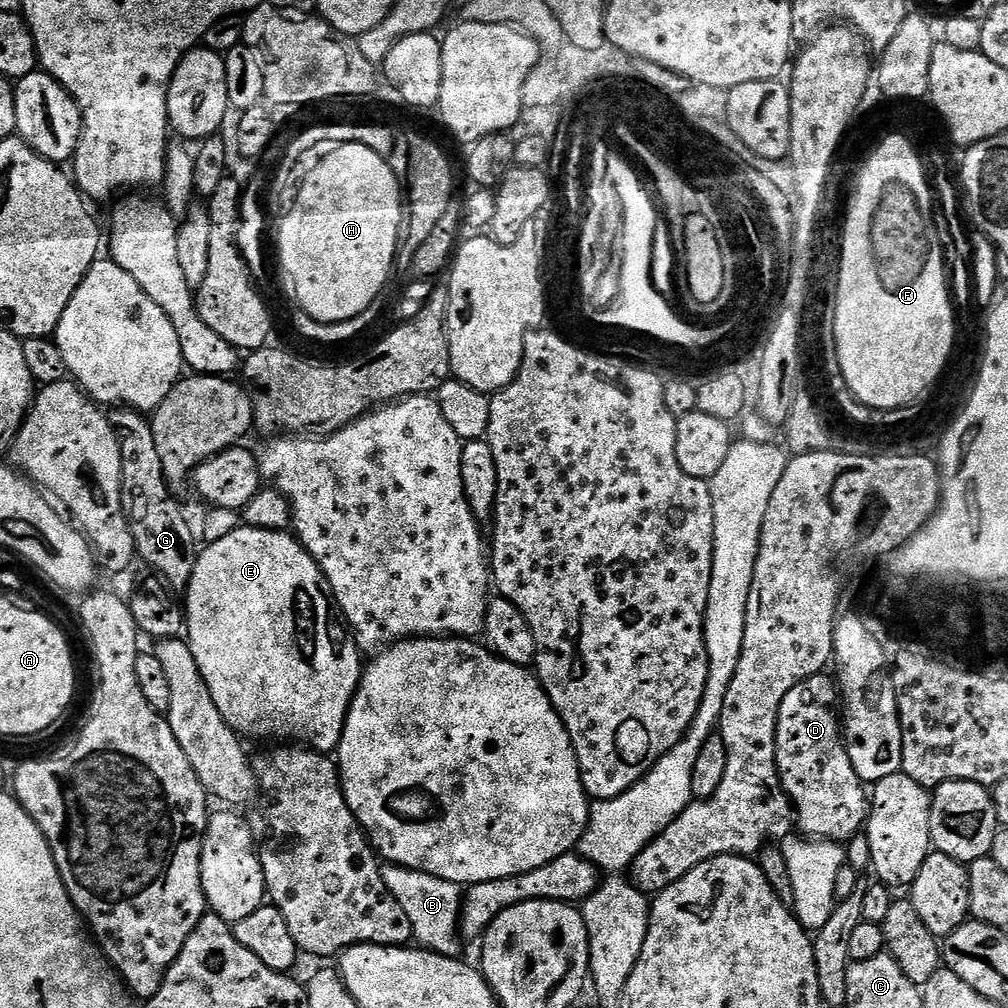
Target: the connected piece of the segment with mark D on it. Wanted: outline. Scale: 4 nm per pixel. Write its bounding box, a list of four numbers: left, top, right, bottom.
[776,674,870,842]

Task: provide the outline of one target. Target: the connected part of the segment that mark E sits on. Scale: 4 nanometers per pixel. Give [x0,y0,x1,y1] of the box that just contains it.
[183,526,362,753]

